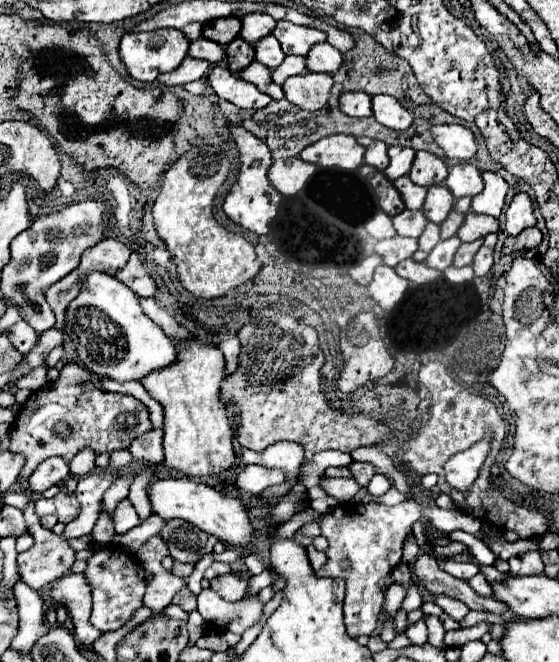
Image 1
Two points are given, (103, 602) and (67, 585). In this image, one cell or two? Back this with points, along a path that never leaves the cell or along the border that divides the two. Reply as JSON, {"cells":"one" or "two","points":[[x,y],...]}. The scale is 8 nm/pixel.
{"cells":"two","points":[[84,573],[84,576],[86,577],[86,580],[88,581],[88,584],[91,588],[91,597],[93,602],[90,622],[102,633]]}

